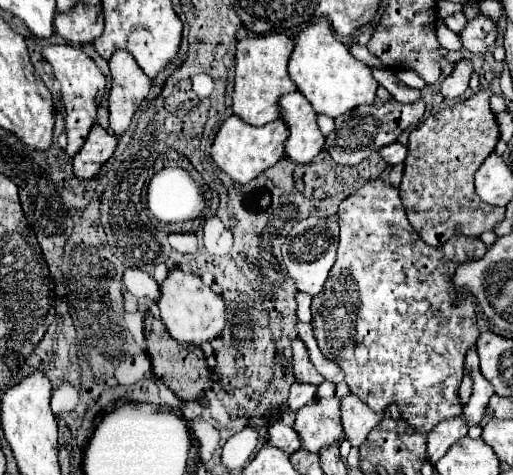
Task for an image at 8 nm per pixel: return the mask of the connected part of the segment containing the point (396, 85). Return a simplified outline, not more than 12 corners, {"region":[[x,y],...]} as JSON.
{"region":[[370,67],[394,99],[414,103],[420,91],[402,85],[390,69]]}

